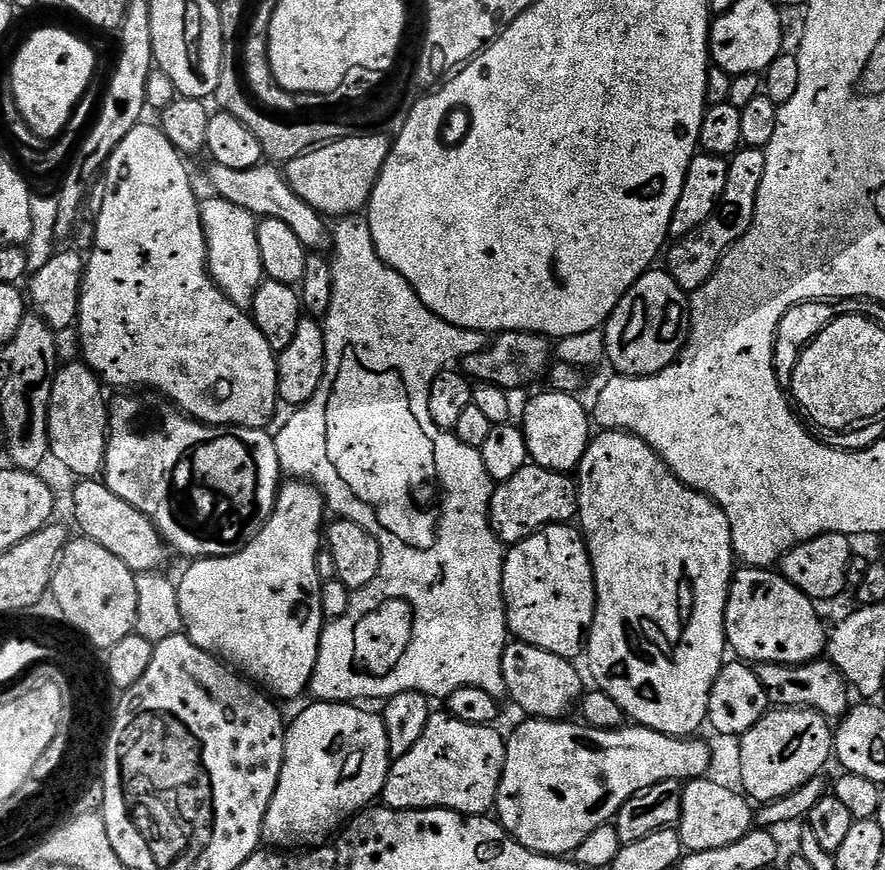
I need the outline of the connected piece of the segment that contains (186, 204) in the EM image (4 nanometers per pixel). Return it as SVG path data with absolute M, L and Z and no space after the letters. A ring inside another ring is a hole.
M141 122L137 124L136 131L131 132L128 139L123 140L118 146L118 150L114 150L114 154L108 159L107 171L102 179L102 192L104 197L100 200L100 213L94 216L96 226L96 241L91 252L86 256L86 267L84 270L84 285L82 286L82 294L80 295L80 314L78 317L78 331L80 333L80 351L82 353L83 363L87 364L105 385L113 384L114 387L120 388L116 390L128 390L131 384L145 384L148 388L157 388L157 393L163 394L171 403L175 404L179 411L187 414L193 420L199 420L211 425L236 425L238 427L264 428L267 420L276 412L276 404L278 405L278 370L276 369L277 353L273 352L270 342L266 342L266 338L262 338L262 330L258 330L258 326L252 320L251 315L245 309L239 308L236 303L229 298L226 293L220 289L212 280L212 276L208 273L208 243L206 242L206 234L202 226L202 218L200 217L201 201L196 200L196 192L192 189L192 176L188 173L185 157L180 155L180 151L174 146L170 146L170 138L166 138L166 134L155 123Z

